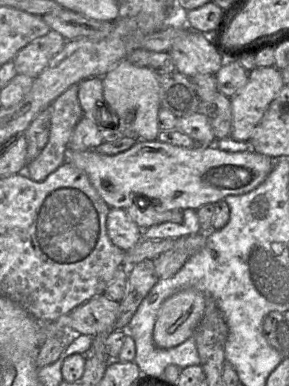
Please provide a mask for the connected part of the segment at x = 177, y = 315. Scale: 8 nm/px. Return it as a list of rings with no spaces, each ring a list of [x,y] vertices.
[[[196,288],[181,290],[161,305],[154,330],[156,347],[169,349],[192,337],[205,311],[205,294]]]

